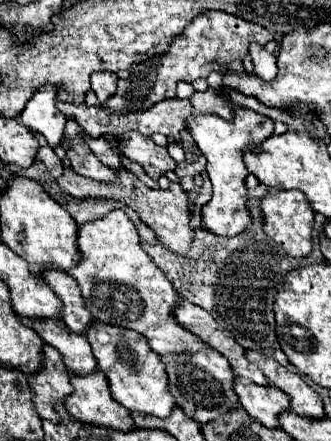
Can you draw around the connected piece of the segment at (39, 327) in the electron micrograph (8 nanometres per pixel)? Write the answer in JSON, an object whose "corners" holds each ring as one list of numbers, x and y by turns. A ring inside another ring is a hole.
{"corners":[[25,319,21,321,31,327,45,343,55,347,61,355,69,371,75,375,91,375,97,371,97,361,93,359,91,345,85,335,77,335,61,323,61,319]]}

